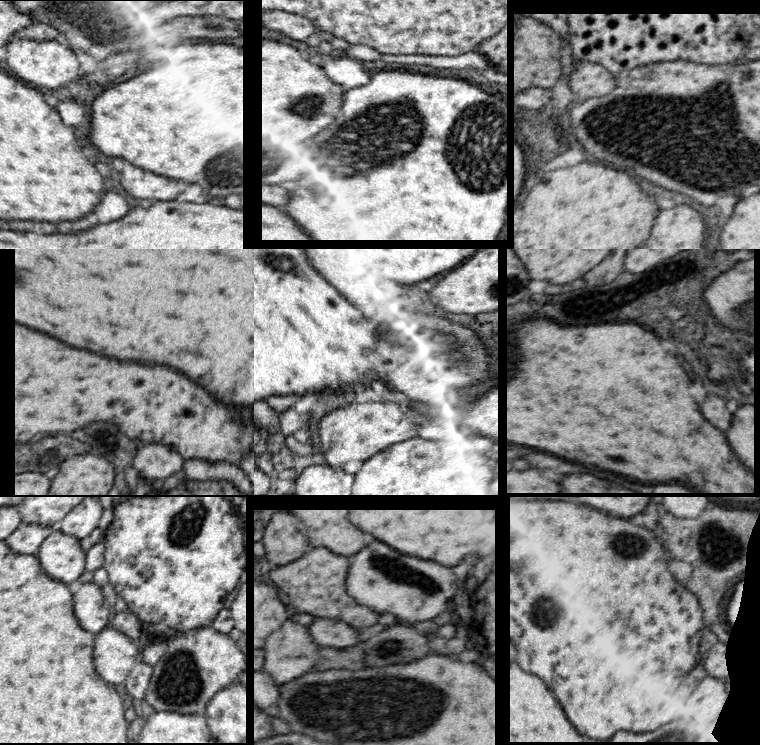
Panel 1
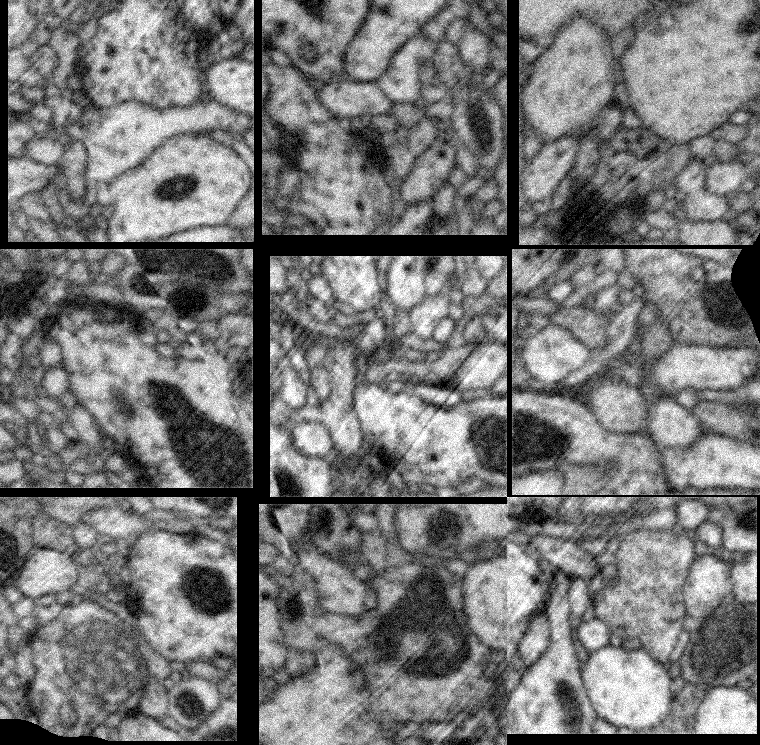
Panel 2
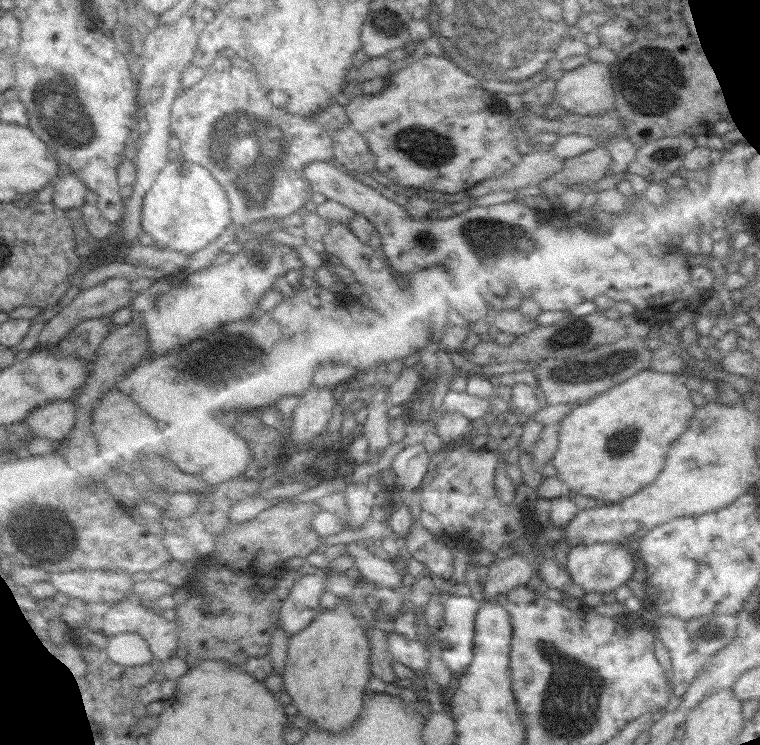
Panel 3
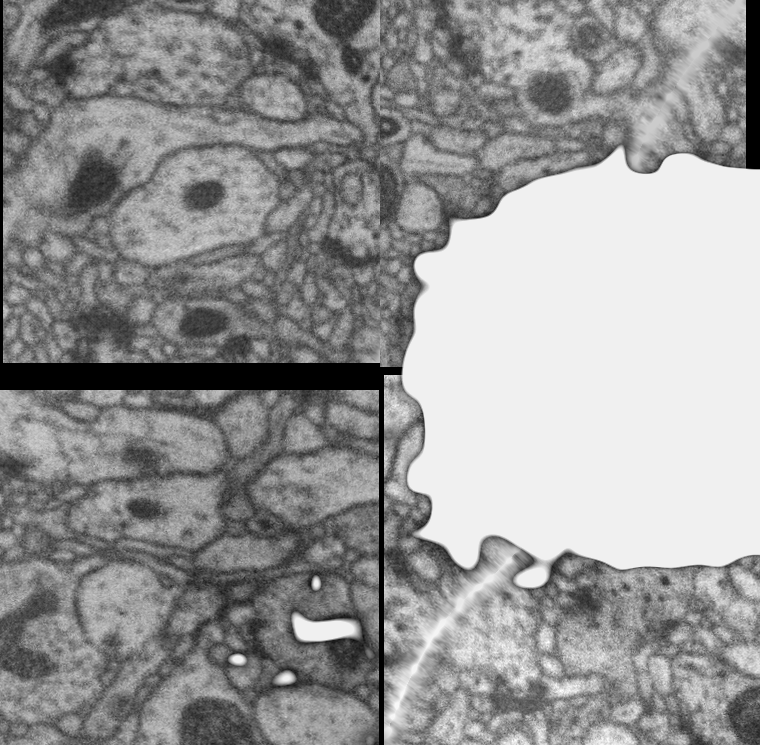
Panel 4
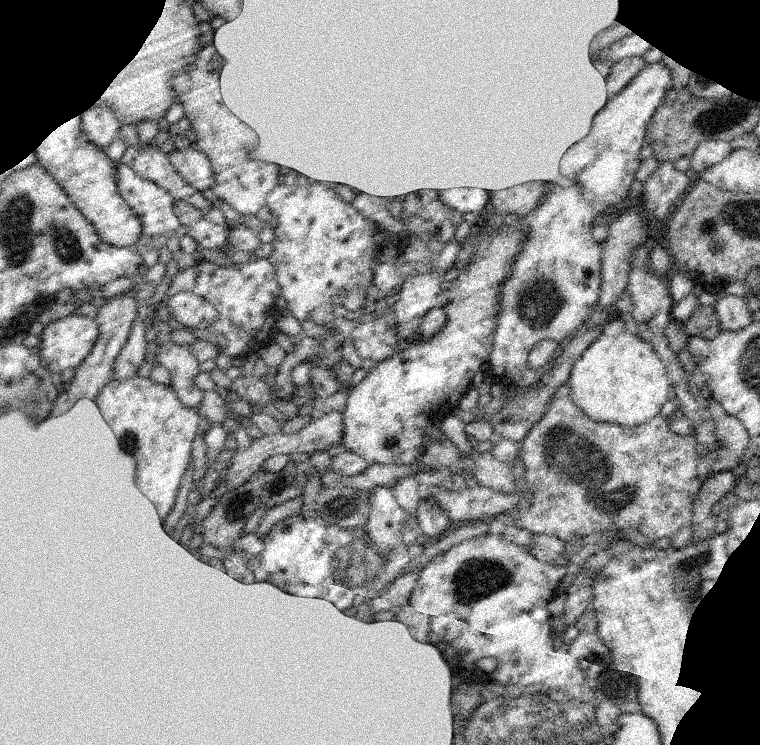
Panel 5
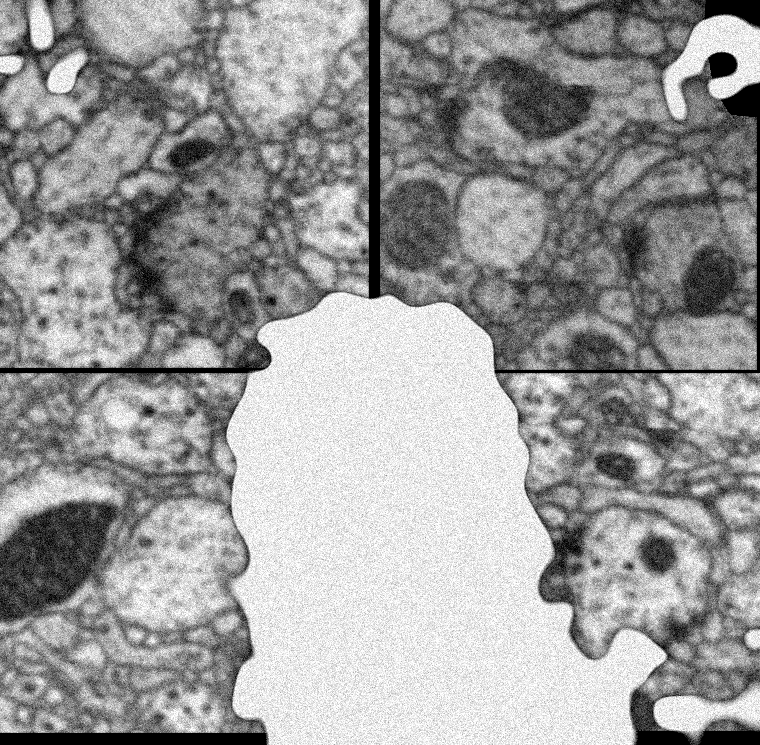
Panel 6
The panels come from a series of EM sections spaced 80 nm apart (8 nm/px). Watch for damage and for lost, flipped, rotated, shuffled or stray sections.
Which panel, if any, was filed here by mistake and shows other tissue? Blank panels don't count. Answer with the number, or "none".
1

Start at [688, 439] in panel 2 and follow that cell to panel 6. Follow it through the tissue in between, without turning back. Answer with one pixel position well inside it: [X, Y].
[642, 35]

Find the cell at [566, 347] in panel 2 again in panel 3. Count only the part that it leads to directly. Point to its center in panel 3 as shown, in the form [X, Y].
[213, 453]

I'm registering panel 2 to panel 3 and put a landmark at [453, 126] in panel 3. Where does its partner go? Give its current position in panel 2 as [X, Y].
[179, 592]

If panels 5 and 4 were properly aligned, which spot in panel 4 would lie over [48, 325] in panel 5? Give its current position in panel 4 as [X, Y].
[287, 73]

